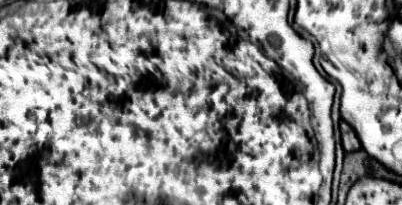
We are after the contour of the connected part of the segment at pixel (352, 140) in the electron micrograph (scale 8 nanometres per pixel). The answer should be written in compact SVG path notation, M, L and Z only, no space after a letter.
M344 120L340 122L340 132L342 132L342 146L344 146L344 152L346 154L350 154L352 150L360 150L358 136L354 134L354 130Z

